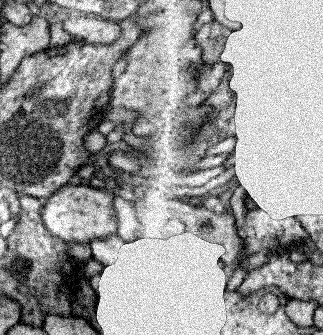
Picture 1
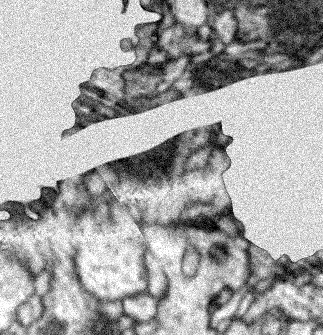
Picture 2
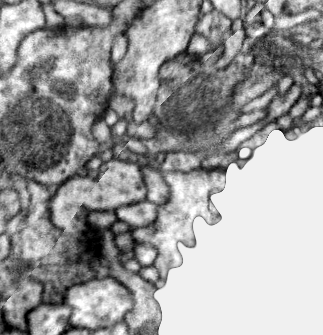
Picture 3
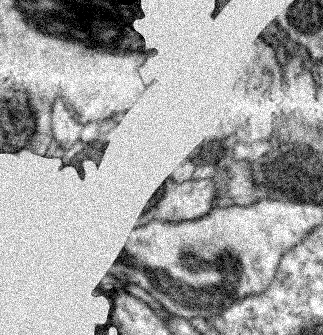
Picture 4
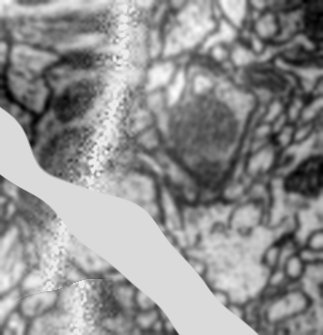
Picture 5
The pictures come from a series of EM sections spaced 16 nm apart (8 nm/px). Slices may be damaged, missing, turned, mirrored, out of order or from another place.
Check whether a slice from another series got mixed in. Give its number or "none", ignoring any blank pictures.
4

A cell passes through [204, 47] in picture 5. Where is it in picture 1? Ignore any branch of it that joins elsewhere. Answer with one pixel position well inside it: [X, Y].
[218, 45]

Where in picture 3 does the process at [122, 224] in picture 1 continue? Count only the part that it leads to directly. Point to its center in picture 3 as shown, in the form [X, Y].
[153, 178]

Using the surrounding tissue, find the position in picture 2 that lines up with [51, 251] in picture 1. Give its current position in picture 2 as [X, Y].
[86, 311]

